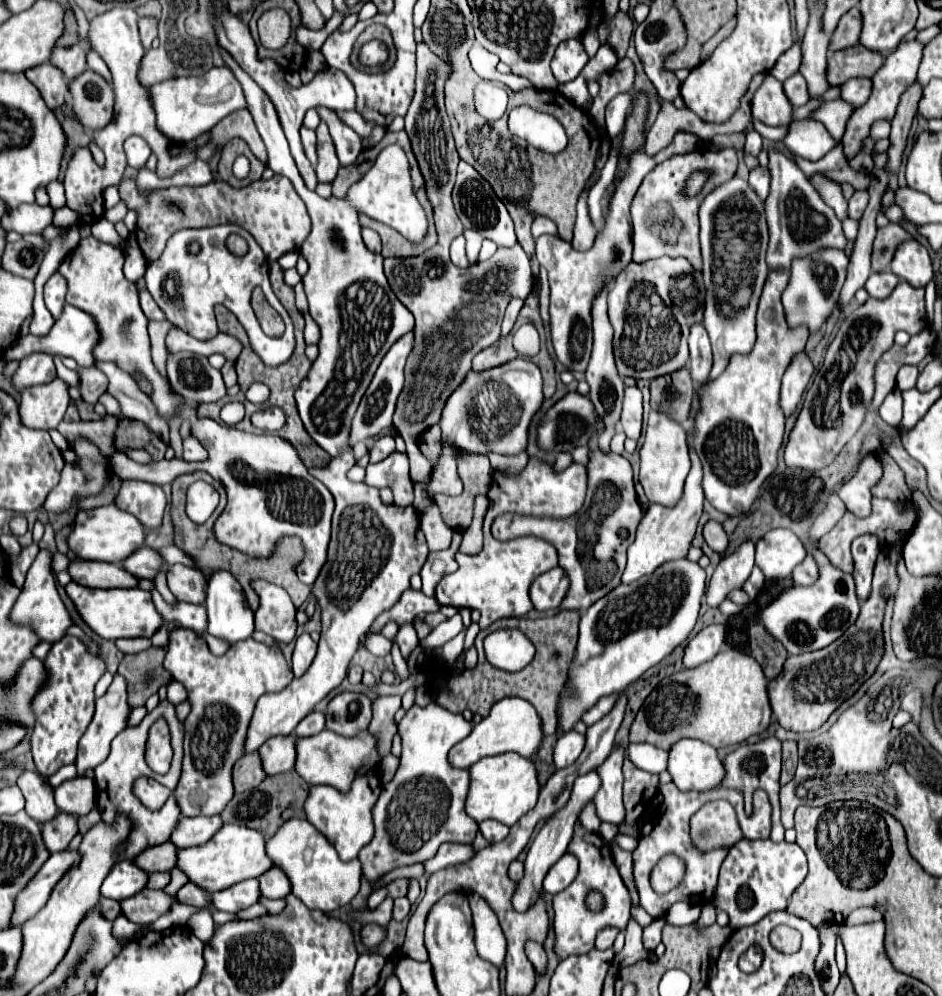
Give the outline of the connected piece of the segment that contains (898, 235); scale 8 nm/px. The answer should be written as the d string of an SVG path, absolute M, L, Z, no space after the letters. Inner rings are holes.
M889 224L885 228L879 228L875 244L873 244L873 270L875 272L889 270L891 256L895 256L895 248L899 248L903 240L915 240L915 236L899 224Z

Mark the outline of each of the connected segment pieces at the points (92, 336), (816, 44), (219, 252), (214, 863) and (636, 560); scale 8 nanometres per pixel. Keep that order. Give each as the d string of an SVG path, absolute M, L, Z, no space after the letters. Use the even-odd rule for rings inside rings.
M65 304L65 310L61 314L61 318L53 324L51 332L47 336L19 336L7 350L5 350L5 358L9 360L21 360L31 352L47 352L47 354L59 354L59 356L71 356L81 368L95 366L95 344L99 344L99 326L95 324L95 318L89 316L87 312L83 312L81 308L75 308L71 304Z
M823 4L817 6L809 6L809 26L805 30L805 38L803 38L803 64L799 68L799 72L803 74L803 78L807 80L807 88L809 88L809 96L817 98L823 96L831 84L827 80L827 50L829 50L829 38L823 34L821 30L821 8Z
M235 224L175 232L169 238L167 248L161 254L161 258L155 262L149 262L147 272L145 272L145 282L147 282L147 290L151 292L155 302L163 308L167 320L171 320L173 326L183 328L187 334L191 334L199 340L209 340L217 334L217 320L215 320L213 308L217 304L223 304L239 318L241 326L245 328L245 332L251 340L251 348L261 356L261 360L267 366L283 364L285 360L289 360L289 356L295 348L291 318L289 318L287 310L283 308L283 304L279 302L279 298L273 294L271 284L269 284L267 258L265 258L261 246L255 242L255 238L247 230L243 230ZM229 234L239 234L247 240L249 252L245 256L235 256L227 250L225 240L229 238ZM255 286L269 286L267 294L271 298L271 306L285 320L287 330L279 340L269 338L261 330L259 320L251 308L251 290Z
M225 824L207 844L179 850L177 854L177 868L181 868L193 884L207 892L219 892L225 890L237 882L259 878L263 872L267 872L271 866L271 860L265 852L267 838L263 832L255 832L251 828L243 828L237 824Z
M691 452L691 462L693 462L693 466L691 466L691 472L687 476L685 494L683 494L681 502L673 508L663 508L659 504L651 504L649 510L645 512L645 518L639 522L635 542L631 544L631 548L627 552L627 568L625 568L623 578L621 578L623 584L635 582L645 574L655 572L663 562L677 560L677 558L687 554L691 540L693 540L693 534L695 534L695 528L697 528L697 522L699 522L699 516L703 512L703 500L705 500L703 490L701 490L703 470L701 470L701 462L699 462L695 452Z

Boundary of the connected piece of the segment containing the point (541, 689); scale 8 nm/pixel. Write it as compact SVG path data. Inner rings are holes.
M561 610L557 616L551 616L551 618L539 618L539 620L529 620L529 618L507 618L507 620L497 620L493 622L489 628L481 630L475 638L475 646L479 650L479 664L473 668L473 670L463 670L461 674L453 674L453 670L445 670L443 672L443 688L439 692L437 688L437 682L439 682L439 672L435 672L435 666L433 662L425 666L425 676L427 676L427 682L429 686L433 688L435 692L435 700L439 706L447 708L449 712L463 712L465 708L469 708L471 712L479 714L479 716L487 716L491 706L501 700L501 698L507 698L507 696L519 696L519 698L525 698L529 700L537 712L541 714L543 722L545 722L545 736L543 736L543 750L539 752L541 758L545 758L547 762L551 760L553 756L553 748L555 748L555 730L557 730L557 702L559 702L559 692L563 692L563 684L567 680L567 672L569 672L569 666L571 666L571 660L575 656L575 640L579 636L579 612L577 610ZM511 624L513 628L519 628L523 630L535 644L537 648L537 654L533 658L533 662L523 668L521 672L505 672L505 670L499 670L495 666L491 666L483 654L483 638L487 634L491 634L493 630L497 628L503 628Z

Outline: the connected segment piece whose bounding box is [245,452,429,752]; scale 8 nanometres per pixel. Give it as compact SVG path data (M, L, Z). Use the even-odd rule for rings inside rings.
M343 452L331 458L327 468L311 468L309 472L321 480L335 498L333 536L329 544L327 562L313 584L317 604L321 610L321 640L319 652L311 668L281 694L265 694L259 698L245 742L245 752L257 750L263 742L279 734L291 734L295 726L313 712L329 692L333 692L343 678L361 638L369 632L379 614L397 604L401 592L409 588L409 578L419 574L427 560L427 542L419 528L419 516L413 506L383 504L379 488L363 482L351 482L347 472L353 468L353 454Z

